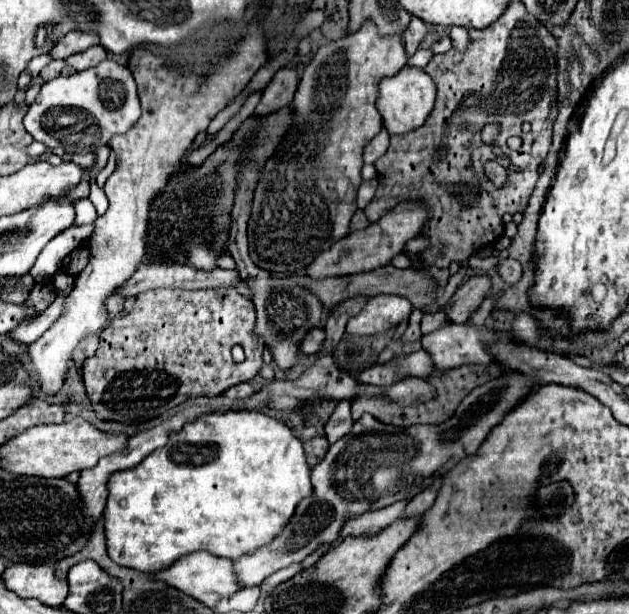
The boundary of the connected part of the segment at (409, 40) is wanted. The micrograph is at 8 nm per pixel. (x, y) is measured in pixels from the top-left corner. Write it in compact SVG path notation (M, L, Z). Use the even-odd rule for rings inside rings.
M412 16L408 28L404 30L402 38L404 38L404 46L406 46L406 54L412 56L418 48L418 44L422 42L422 38L428 34L428 24L416 16Z

